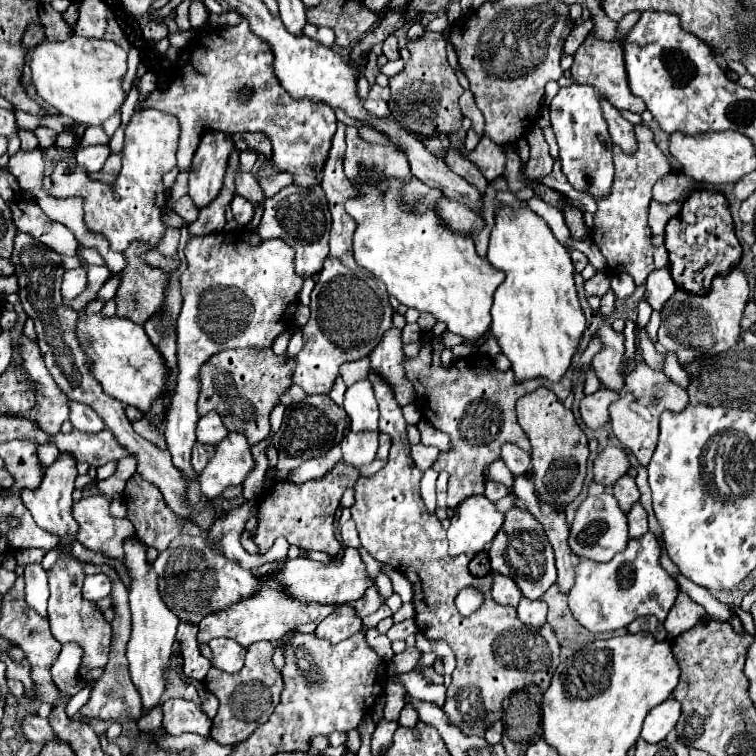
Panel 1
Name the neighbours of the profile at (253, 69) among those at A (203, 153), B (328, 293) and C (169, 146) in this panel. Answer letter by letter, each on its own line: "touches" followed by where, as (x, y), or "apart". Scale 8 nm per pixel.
A: touches (200, 139)
B: touches (329, 148)
C: touches (177, 121)

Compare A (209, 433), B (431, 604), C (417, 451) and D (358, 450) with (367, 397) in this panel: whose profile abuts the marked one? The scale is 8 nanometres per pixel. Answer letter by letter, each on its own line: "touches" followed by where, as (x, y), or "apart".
A: apart
B: touches (376, 402)
C: apart
D: touches (364, 431)

